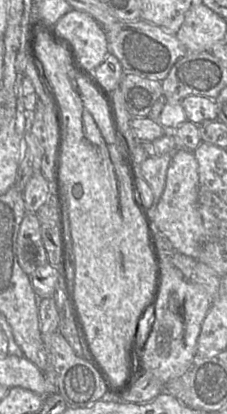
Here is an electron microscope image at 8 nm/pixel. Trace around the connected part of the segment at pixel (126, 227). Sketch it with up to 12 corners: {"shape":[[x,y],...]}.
{"shape":[[46,34],[62,115],[63,266],[114,388],[141,363],[152,223],[106,96]]}

